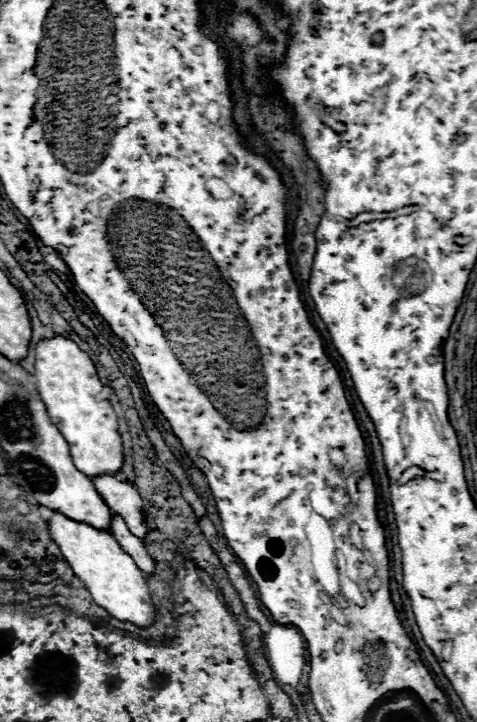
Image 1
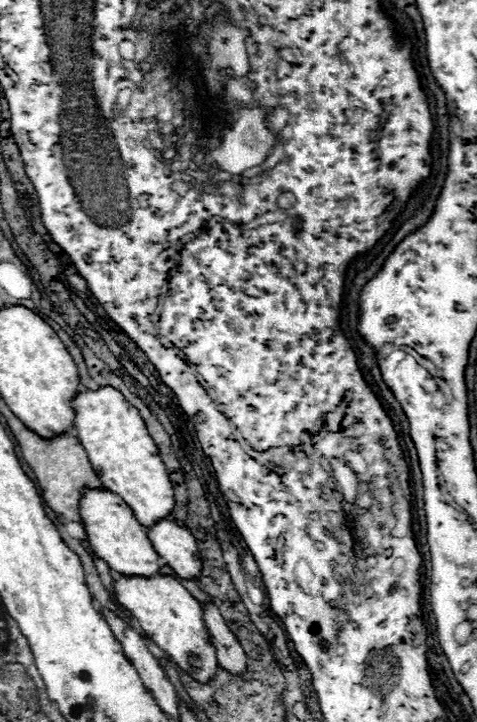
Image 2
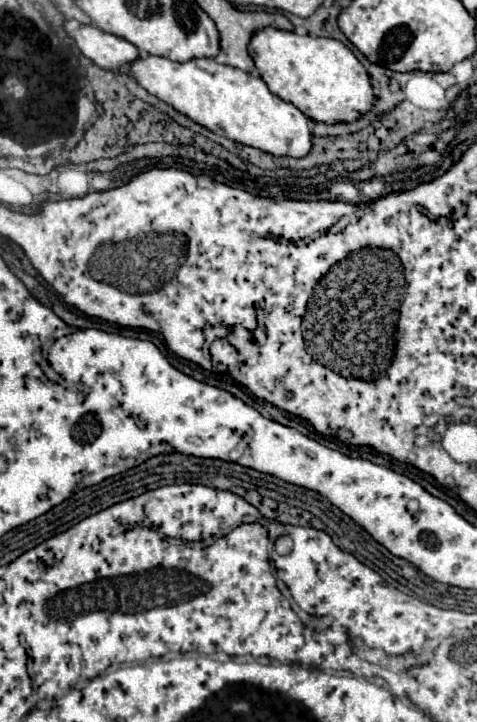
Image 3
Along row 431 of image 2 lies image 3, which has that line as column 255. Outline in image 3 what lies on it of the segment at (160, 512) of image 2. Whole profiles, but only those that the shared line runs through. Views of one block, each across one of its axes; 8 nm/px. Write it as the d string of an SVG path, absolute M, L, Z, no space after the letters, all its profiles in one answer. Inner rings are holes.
M142 54L130 66L134 80L196 124L234 142L260 148L274 156L306 156L312 148L308 118L292 104L274 96L258 74L218 64L214 58L172 62L164 56Z

